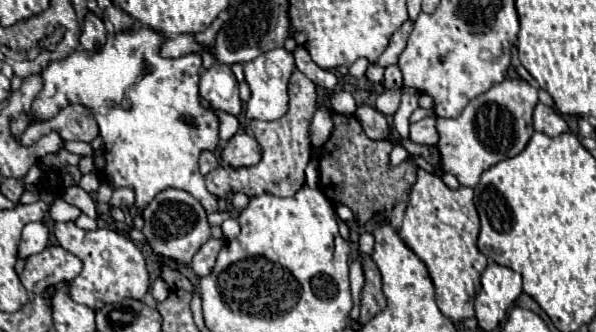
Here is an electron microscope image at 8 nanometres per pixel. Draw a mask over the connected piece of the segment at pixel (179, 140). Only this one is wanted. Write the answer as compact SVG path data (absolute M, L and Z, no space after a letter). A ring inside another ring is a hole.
M141 26L137 32L125 30L119 34L111 34L107 38L105 48L101 48L101 52L75 50L63 60L49 62L47 68L43 70L43 90L37 94L33 102L31 116L35 120L49 120L67 104L85 104L95 112L95 108L89 104L89 98L85 98L83 88L85 86L111 86L111 92L115 92L115 76L121 76L121 78L125 76L127 84L125 88L121 86L121 90L125 90L123 100L129 102L129 108L111 108L103 116L99 112L95 114L99 120L101 136L105 140L105 168L101 170L105 182L111 184L113 188L131 188L135 192L137 208L145 208L161 190L179 188L179 190L189 192L193 198L197 198L201 206L207 210L207 214L211 214L217 210L217 198L209 194L209 190L205 188L205 180L199 172L197 160L199 160L201 150L217 148L219 122L213 110L207 110L199 104L197 84L199 84L199 72L201 72L201 56L181 56L181 60L161 60L161 56L157 56L157 48L161 48L161 40L165 40L163 34L157 34L155 30ZM181 116L191 116L195 122L185 124L181 122Z

